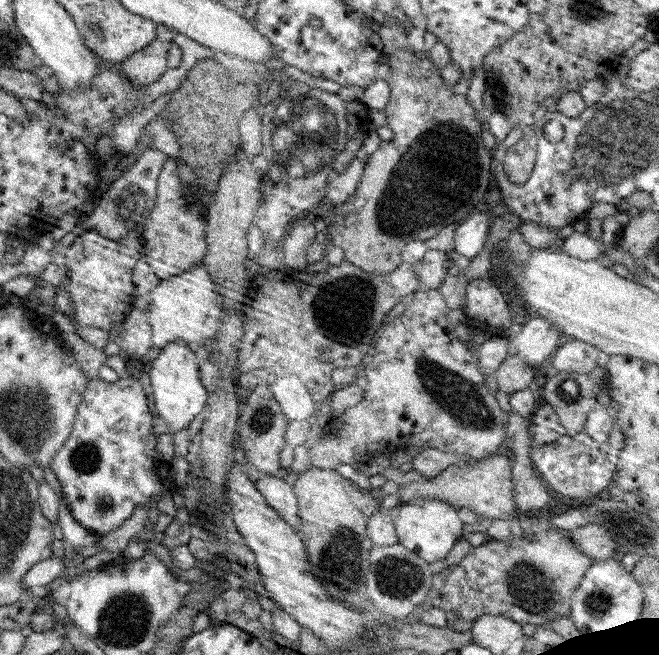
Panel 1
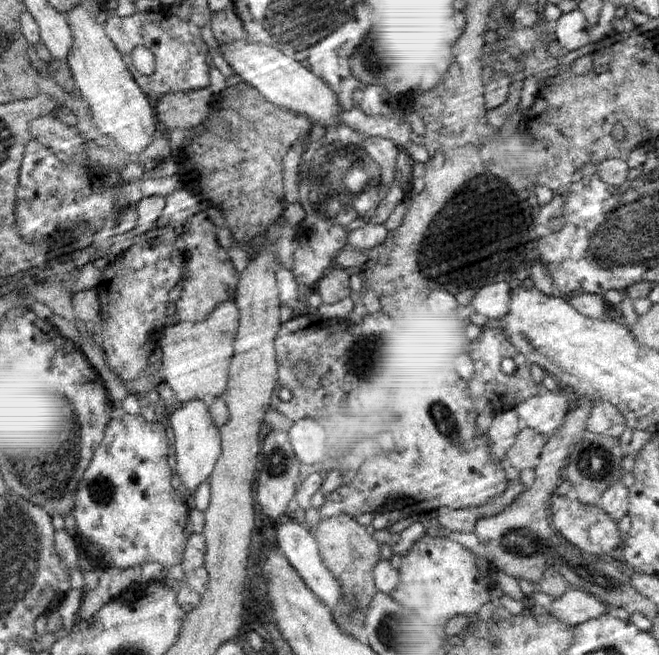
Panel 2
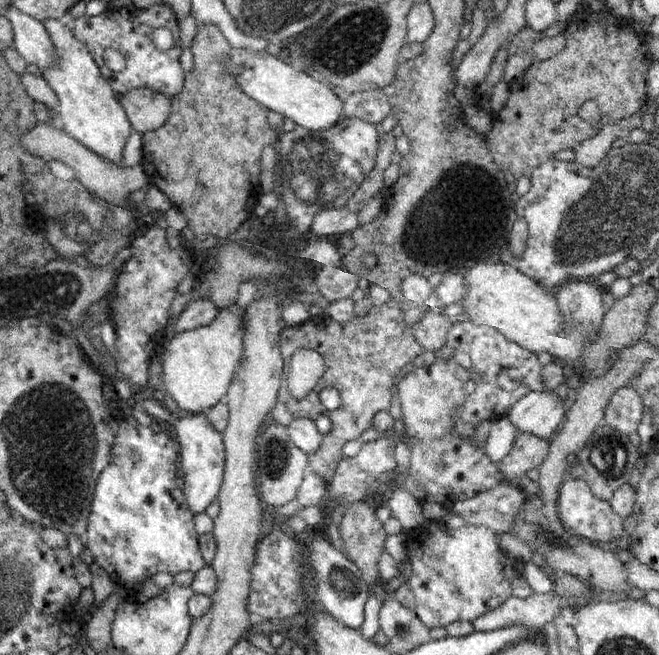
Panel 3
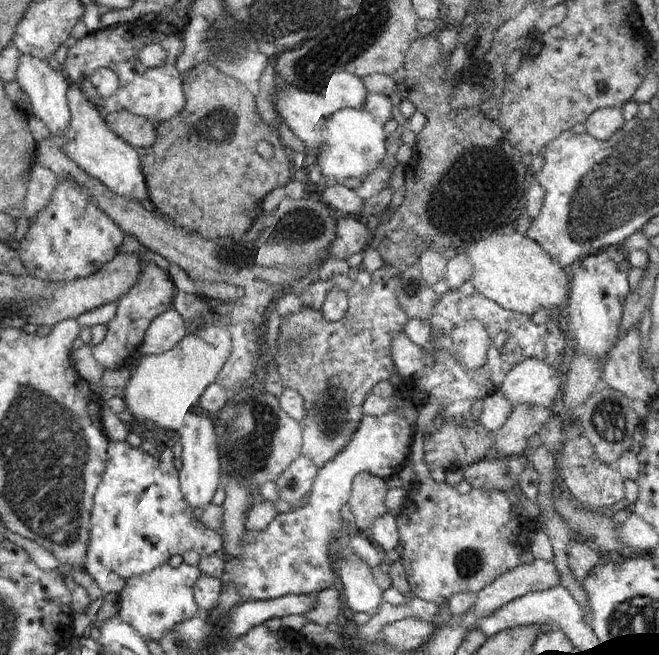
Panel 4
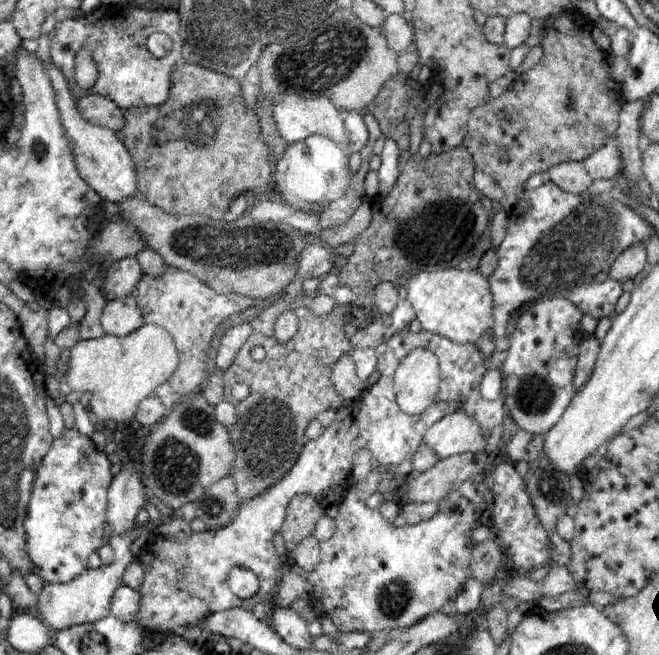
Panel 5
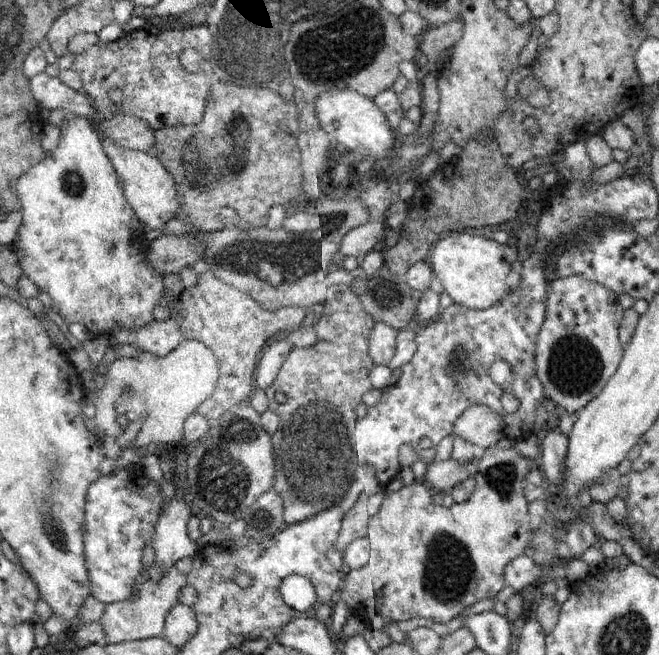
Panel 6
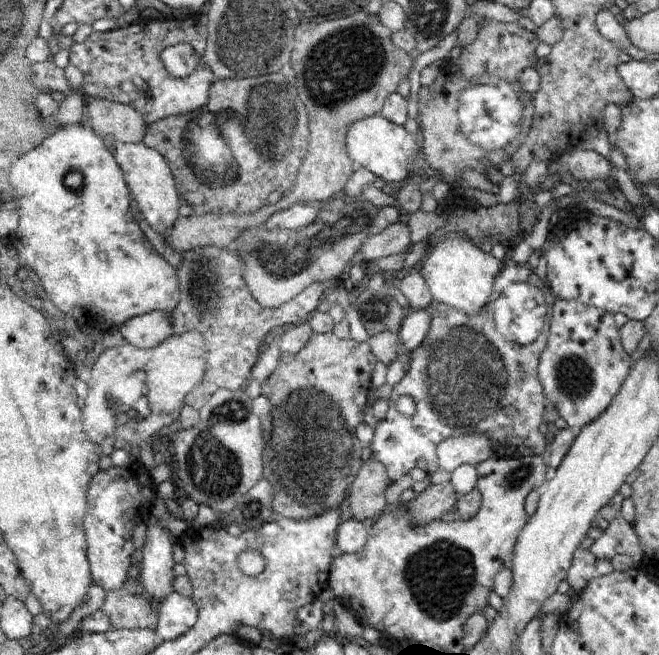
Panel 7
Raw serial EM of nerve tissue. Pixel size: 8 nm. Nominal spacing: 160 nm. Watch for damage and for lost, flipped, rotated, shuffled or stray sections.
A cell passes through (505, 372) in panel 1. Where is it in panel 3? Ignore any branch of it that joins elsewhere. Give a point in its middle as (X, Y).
(529, 451)

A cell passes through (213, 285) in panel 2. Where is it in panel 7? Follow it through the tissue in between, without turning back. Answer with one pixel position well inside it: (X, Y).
(151, 329)

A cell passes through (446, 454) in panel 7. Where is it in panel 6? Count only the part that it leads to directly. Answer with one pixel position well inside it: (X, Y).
(480, 425)

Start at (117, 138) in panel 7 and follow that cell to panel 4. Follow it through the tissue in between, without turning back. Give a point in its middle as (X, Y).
(132, 128)

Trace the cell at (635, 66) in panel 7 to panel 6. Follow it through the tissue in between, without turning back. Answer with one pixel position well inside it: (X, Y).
(656, 57)

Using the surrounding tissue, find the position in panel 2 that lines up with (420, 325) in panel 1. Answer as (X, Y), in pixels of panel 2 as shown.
(449, 381)

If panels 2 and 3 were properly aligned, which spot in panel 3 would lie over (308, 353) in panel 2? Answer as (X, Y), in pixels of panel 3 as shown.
(316, 353)

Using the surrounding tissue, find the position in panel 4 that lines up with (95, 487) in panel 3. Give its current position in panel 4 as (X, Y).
(90, 501)

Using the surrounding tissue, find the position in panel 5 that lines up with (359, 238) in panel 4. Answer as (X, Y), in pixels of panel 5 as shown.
(317, 265)

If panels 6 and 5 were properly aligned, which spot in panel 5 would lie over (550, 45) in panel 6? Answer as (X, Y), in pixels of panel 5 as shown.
(525, 72)

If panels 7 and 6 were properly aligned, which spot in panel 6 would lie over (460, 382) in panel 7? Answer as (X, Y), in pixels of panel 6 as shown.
(457, 370)

